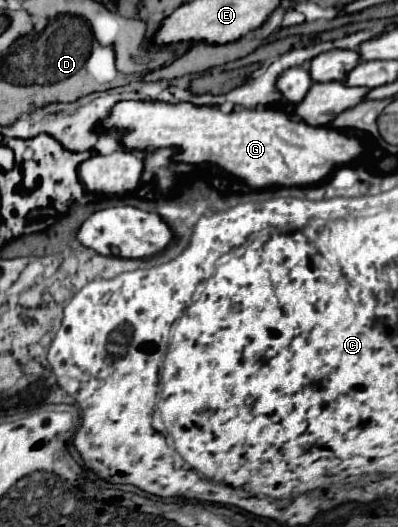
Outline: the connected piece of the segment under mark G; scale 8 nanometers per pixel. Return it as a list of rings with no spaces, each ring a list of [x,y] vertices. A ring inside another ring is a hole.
[[[118,101],[104,119],[96,123],[98,133],[118,133],[120,143],[126,151],[156,151],[162,147],[172,147],[176,153],[174,161],[182,163],[216,163],[230,175],[246,181],[256,189],[270,187],[302,187],[322,183],[336,171],[340,165],[352,161],[360,155],[362,145],[354,137],[346,137],[334,129],[312,127],[304,121],[292,119],[288,113],[278,109],[234,109],[222,113],[212,105],[194,105],[194,103],[166,103],[166,101]]]

